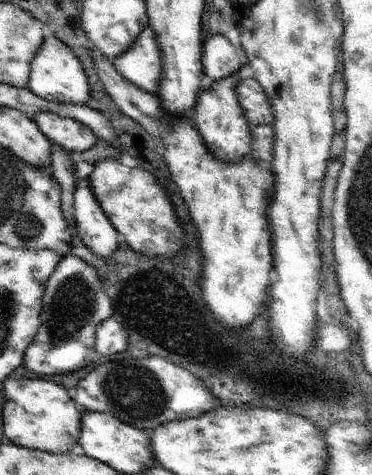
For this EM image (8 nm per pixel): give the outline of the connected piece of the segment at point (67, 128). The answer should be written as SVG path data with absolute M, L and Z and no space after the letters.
M51 112L28 117L34 121L44 138L48 139L51 144L64 147L74 154L90 149L98 141L95 131L80 121L61 117Z

